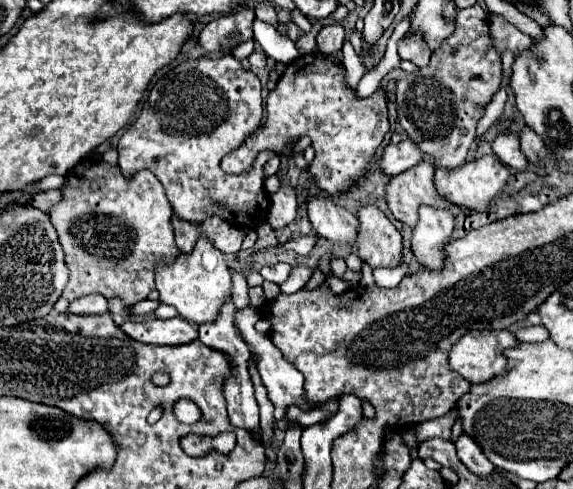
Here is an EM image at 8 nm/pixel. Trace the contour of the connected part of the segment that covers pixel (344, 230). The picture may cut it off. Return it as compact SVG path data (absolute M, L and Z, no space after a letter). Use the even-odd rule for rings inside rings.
M309 196L307 216L313 230L319 236L329 238L335 244L345 244L345 246L355 248L355 238L359 232L357 218L345 208L341 208L339 204L335 204L331 198Z

